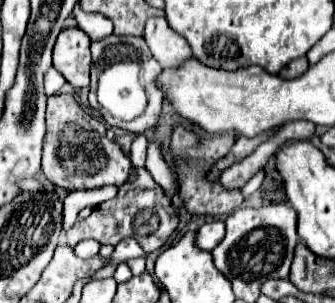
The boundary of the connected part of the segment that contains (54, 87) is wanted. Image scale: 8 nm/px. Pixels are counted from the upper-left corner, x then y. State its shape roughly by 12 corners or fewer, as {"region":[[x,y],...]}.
{"region":[[55,68],[47,72],[47,96],[59,92],[67,80]]}

